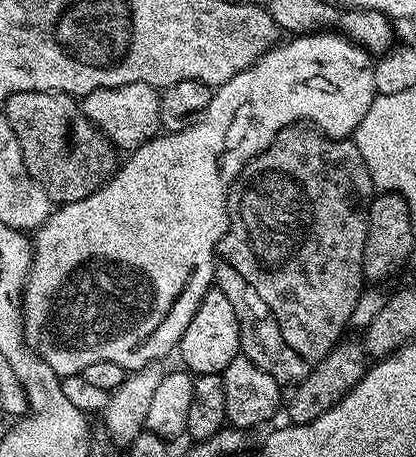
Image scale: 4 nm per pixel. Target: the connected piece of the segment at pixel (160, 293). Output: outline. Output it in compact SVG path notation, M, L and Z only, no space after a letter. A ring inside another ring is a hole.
M315 31L291 36L274 46L259 57L252 67L240 71L240 75L232 75L228 83L217 86L210 94L208 111L192 127L179 133L163 132L151 141L145 141L139 149L133 150L130 157L119 164L115 174L106 184L79 201L55 208L45 222L33 234L33 261L26 285L22 289L22 323L25 338L31 346L38 345L38 357L51 369L58 373L59 378L81 374L88 363L120 363L127 371L143 369L146 365L161 362L161 357L173 354L178 347L178 340L184 335L188 323L192 323L192 315L196 315L196 307L200 307L200 299L215 284L214 262L220 239L228 227L228 211L226 196L235 188L235 182L252 158L270 146L272 139L289 125L309 123L329 137L349 138L358 132L358 125L368 115L368 107L372 107L376 96L374 88L374 61L361 45L343 37L338 31Z

